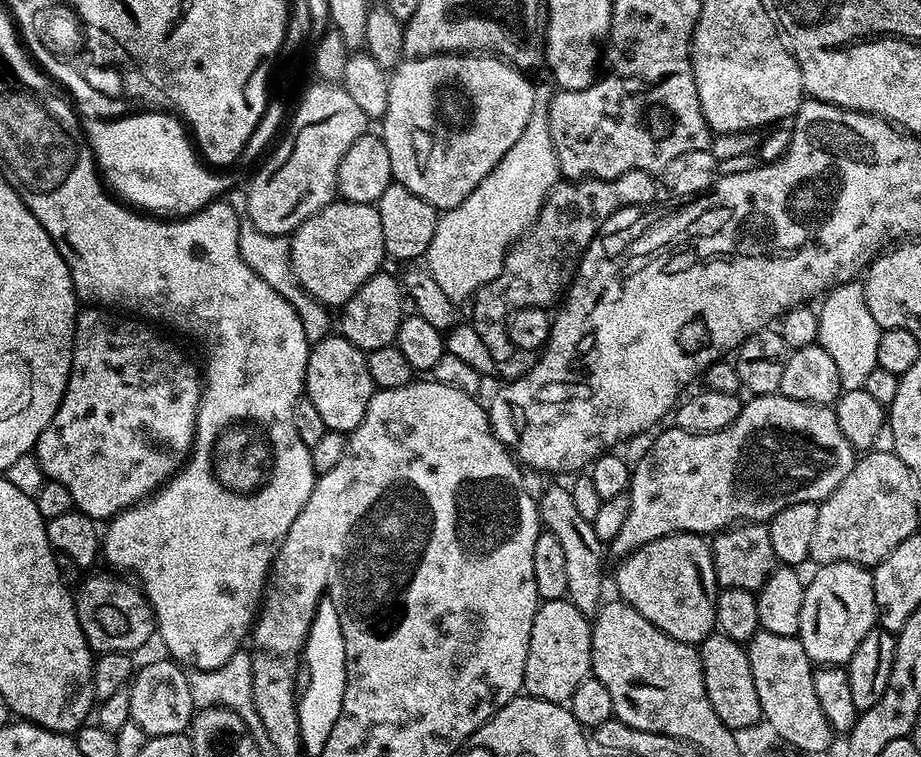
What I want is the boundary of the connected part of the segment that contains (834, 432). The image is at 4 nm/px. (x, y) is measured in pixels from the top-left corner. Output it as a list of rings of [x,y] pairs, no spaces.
[[[779,394],[752,396],[748,400],[745,399],[743,401],[738,418],[734,418],[734,422],[730,422],[730,426],[726,426],[714,434],[690,434],[681,428],[669,426],[645,450],[644,457],[637,464],[634,464],[634,467],[631,469],[630,483],[626,493],[628,497],[628,513],[626,514],[626,520],[622,522],[622,528],[618,530],[618,534],[610,542],[610,548],[620,552],[619,554],[627,554],[633,552],[636,548],[641,548],[646,542],[652,542],[663,536],[672,536],[676,532],[715,534],[738,524],[765,523],[771,520],[774,514],[778,514],[778,510],[782,510],[794,502],[810,502],[811,500],[819,502],[826,499],[840,485],[842,478],[846,478],[846,474],[850,474],[850,470],[856,464],[857,459],[857,449],[852,447],[851,442],[846,438],[846,434],[842,434],[842,430],[838,426],[836,413],[831,407],[823,404],[798,402],[794,398],[786,398]]]

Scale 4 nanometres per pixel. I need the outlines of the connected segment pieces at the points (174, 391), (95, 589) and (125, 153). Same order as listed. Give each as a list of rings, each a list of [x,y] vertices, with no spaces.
[[[88,306],[85,309],[85,312],[83,309],[76,318],[76,337],[72,343],[72,369],[69,370],[64,397],[46,430],[42,430],[34,455],[48,480],[57,480],[62,486],[66,486],[66,490],[70,490],[72,503],[79,511],[84,512],[91,520],[107,522],[120,512],[149,499],[161,484],[184,467],[188,457],[192,455],[192,442],[196,438],[196,415],[200,409],[202,372],[184,357],[182,349],[171,348],[168,344],[160,345],[158,337],[144,336],[138,325],[131,324],[128,320],[115,320],[112,317],[115,315],[109,314],[100,306]]]
[[[93,571],[91,574],[93,576],[88,576],[84,580],[84,585],[80,588],[80,593],[77,591],[74,596],[74,603],[76,606],[76,617],[78,618],[78,622],[80,623],[80,629],[84,632],[84,637],[88,639],[88,647],[92,649],[93,653],[103,654],[106,652],[127,652],[129,654],[135,653],[135,648],[140,648],[144,643],[147,642],[148,639],[153,639],[154,633],[157,631],[156,627],[156,614],[152,610],[152,605],[147,602],[141,602],[141,604],[136,604],[139,600],[142,600],[141,593],[139,591],[128,593],[128,584],[124,580],[119,580],[116,576],[111,576],[108,572],[96,572]]]
[[[137,111],[135,114],[121,116],[120,119],[89,120],[86,124],[86,139],[92,145],[92,155],[96,158],[103,179],[116,187],[117,197],[123,198],[129,205],[148,214],[183,218],[223,197],[228,192],[230,184],[216,173],[219,171],[205,167],[185,125],[175,115],[172,116],[167,116],[164,112]]]

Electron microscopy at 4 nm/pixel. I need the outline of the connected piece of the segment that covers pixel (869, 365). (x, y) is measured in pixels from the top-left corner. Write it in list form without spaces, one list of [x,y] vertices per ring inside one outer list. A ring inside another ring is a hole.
[[[860,282],[838,284],[823,297],[822,303],[824,305],[818,308],[816,339],[838,369],[841,389],[846,392],[858,390],[864,386],[870,370],[877,367],[878,338],[882,331],[878,322],[874,322],[874,314],[870,314],[870,306],[866,306],[864,285]]]

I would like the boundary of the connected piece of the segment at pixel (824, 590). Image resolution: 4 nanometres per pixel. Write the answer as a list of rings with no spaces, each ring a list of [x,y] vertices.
[[[834,562],[821,564],[804,585],[802,598],[802,626],[799,639],[806,654],[816,666],[844,666],[848,659],[858,650],[858,642],[866,638],[871,628],[877,627],[876,603],[874,602],[874,586],[871,571],[865,565],[850,562]]]

